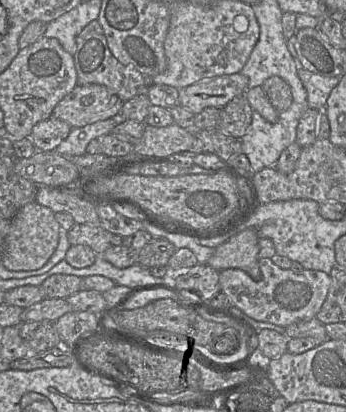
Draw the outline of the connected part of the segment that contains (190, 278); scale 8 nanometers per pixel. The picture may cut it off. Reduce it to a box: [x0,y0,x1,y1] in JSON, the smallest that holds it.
[166,264,220,308]

